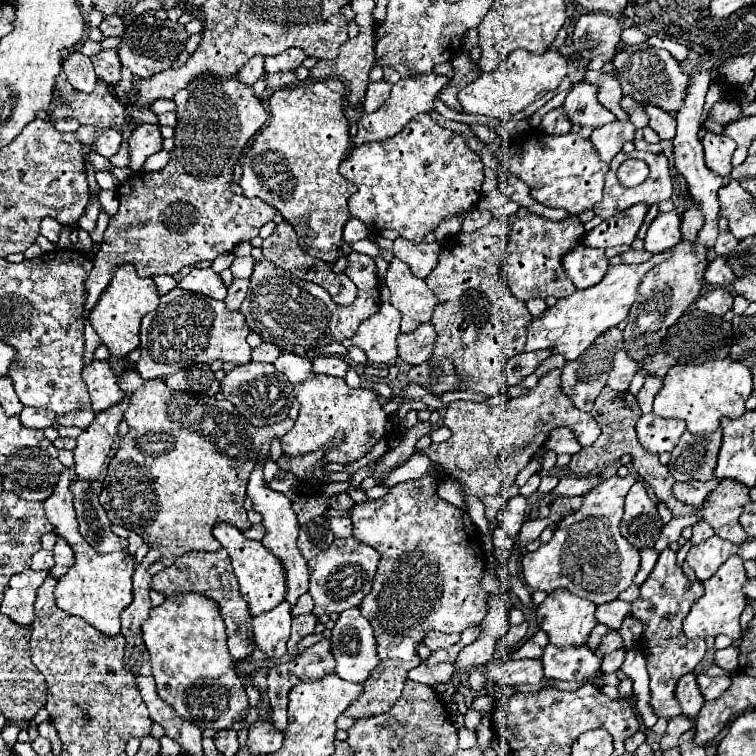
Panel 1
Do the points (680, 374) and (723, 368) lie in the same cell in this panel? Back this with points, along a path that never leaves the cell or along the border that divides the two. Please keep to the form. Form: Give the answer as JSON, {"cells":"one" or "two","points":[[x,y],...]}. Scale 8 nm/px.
{"cells":"one","points":[[701,380]]}

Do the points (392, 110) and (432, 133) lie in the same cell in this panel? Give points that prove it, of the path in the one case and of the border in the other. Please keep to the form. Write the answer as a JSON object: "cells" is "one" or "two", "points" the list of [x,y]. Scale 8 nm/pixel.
{"cells":"two","points":[[357,146],[365,143],[388,141],[389,138],[393,138],[401,132],[413,117],[421,113],[431,114]]}

